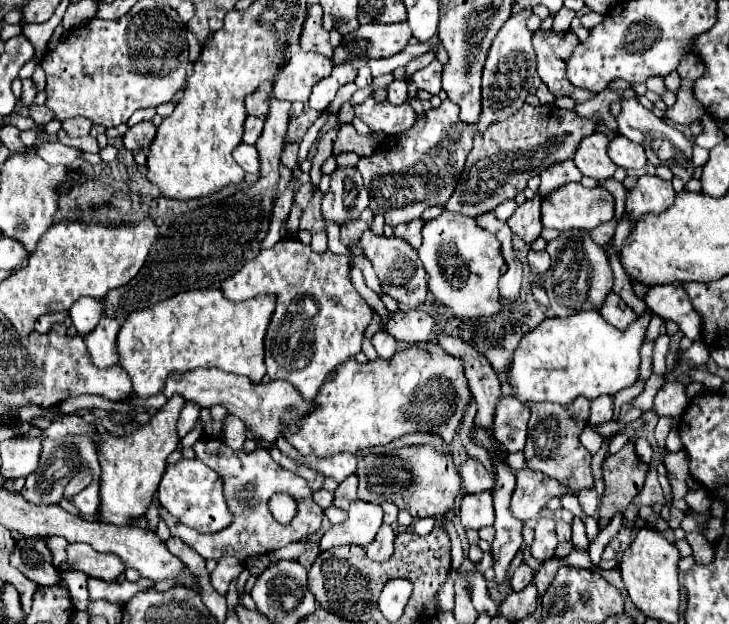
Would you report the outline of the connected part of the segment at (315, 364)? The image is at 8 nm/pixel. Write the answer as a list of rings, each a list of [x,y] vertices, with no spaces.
[[[280,240],[272,248],[262,250],[254,260],[246,262],[234,276],[230,276],[220,284],[220,292],[234,302],[254,298],[254,294],[276,296],[276,308],[264,338],[266,370],[270,372],[272,378],[282,378],[286,382],[292,382],[308,400],[316,398],[324,380],[340,364],[344,364],[348,358],[360,352],[364,332],[372,320],[372,310],[362,300],[362,296],[354,290],[348,272],[350,272],[350,264],[346,256],[336,256],[332,252],[316,254],[310,250],[310,246],[302,244],[300,240]]]

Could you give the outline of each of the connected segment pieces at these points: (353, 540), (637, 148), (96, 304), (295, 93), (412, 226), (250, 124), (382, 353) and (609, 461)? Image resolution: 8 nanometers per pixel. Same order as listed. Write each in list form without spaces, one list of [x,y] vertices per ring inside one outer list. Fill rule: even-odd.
[[[356,500],[354,504],[350,504],[348,520],[344,524],[332,526],[320,538],[320,542],[318,542],[320,552],[326,552],[326,550],[342,546],[342,544],[356,544],[356,546],[366,548],[368,544],[374,542],[376,532],[384,524],[382,516],[384,516],[384,512],[378,504]]]
[[[616,136],[614,140],[610,140],[608,146],[608,156],[612,158],[612,162],[620,168],[626,170],[638,170],[646,164],[646,152],[640,144],[628,140],[626,136]]]
[[[82,298],[70,308],[70,318],[80,336],[92,332],[92,328],[98,324],[98,320],[104,314],[102,308],[104,308],[102,300],[94,300],[94,298]]]
[[[294,48],[286,68],[276,74],[276,82],[272,86],[272,94],[278,100],[288,102],[308,102],[312,86],[330,76],[332,62],[326,56],[316,52],[304,52],[302,48]]]
[[[421,218],[406,224],[406,238],[404,238],[404,240],[406,240],[406,242],[408,242],[408,240],[416,240],[416,244],[418,244],[418,248],[420,248],[422,244],[421,230],[424,224],[425,222]]]
[[[248,116],[246,122],[244,122],[244,142],[254,144],[262,134],[262,126],[264,126],[264,122],[260,118]]]
[[[380,330],[380,332],[372,338],[372,344],[374,344],[378,356],[384,358],[384,360],[390,360],[390,358],[394,356],[394,352],[396,352],[396,340],[394,340],[388,332],[384,332],[384,330]]]
[[[628,440],[624,444],[624,448],[618,454],[608,454],[604,460],[604,484],[606,490],[602,494],[602,506],[600,506],[600,526],[606,526],[614,514],[624,512],[628,508],[628,504],[632,502],[632,498],[642,490],[644,486],[644,478],[648,474],[648,464],[644,464],[638,456],[636,456],[636,448],[634,448],[634,440]]]

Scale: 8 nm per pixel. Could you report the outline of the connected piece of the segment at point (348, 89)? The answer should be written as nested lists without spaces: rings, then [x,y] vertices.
[[[350,82],[342,86],[336,93],[332,104],[330,104],[330,106],[326,106],[326,108],[322,110],[322,114],[324,114],[324,112],[328,112],[328,110],[330,110],[330,112],[338,112],[341,108],[340,106],[349,101],[357,89],[358,87],[354,82]]]

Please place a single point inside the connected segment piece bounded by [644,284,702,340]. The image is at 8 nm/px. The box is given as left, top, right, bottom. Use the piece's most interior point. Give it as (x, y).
(671, 301)

